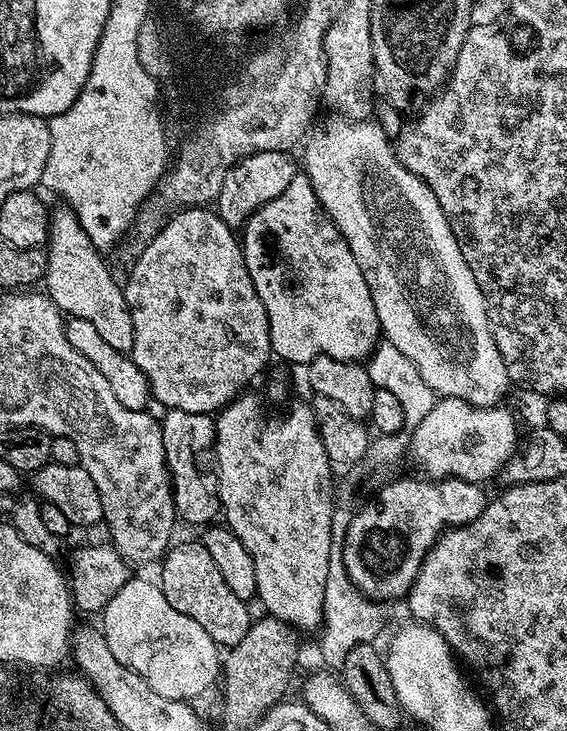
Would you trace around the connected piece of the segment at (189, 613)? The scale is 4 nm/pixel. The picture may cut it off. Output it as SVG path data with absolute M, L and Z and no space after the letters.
M199 539L184 540L173 543L159 561L160 577L158 583L162 594L166 594L166 602L178 610L178 614L186 614L186 618L194 618L210 638L221 649L233 648L242 638L246 638L246 630L250 630L254 613L248 609L249 605L237 598L230 586L226 586L222 574L214 558L206 551L206 546Z

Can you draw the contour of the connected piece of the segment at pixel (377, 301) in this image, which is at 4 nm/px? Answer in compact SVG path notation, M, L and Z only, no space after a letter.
M332 114L329 120L324 120L321 124L313 123L302 144L302 149L304 148L303 175L307 176L309 182L312 183L312 189L320 199L324 213L332 219L334 226L342 234L342 238L346 238L346 242L350 246L350 254L354 254L354 262L358 262L358 270L362 270L362 278L366 278L366 286L370 286L370 298L374 298L374 310L378 314L383 339L398 346L398 350L402 350L402 354L406 354L406 358L410 358L410 362L414 362L418 374L422 374L422 382L426 382L426 386L430 386L437 397L462 398L462 402L473 404L475 408L497 407L503 401L500 399L507 394L508 388L510 389L510 381L506 374L506 362L502 362L500 351L492 337L493 321L490 319L490 309L484 298L484 291L478 286L466 258L462 258L458 238L454 238L454 230L450 230L450 222L446 218L442 206L438 206L438 198L434 198L434 190L430 190L430 186L426 186L426 182L422 182L422 178L410 174L410 170L406 170L406 166L402 166L402 162L398 162L389 133L385 132L379 123L372 121L371 124L370 121L371 119L368 118L355 120Z

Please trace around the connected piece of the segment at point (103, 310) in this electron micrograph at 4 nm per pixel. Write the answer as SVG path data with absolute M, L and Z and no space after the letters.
M67 205L59 207L54 208L49 215L47 274L42 281L45 293L63 315L90 322L112 349L131 353L134 344L133 318L123 287L112 276L101 257L101 251L90 242L76 213Z

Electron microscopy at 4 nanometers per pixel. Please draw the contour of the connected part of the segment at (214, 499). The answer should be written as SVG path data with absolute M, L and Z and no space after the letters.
M167 409L160 420L164 453L168 463L168 474L172 477L172 497L177 517L188 524L208 526L221 515L220 498L213 485L204 481L200 468L196 465L196 455L213 447L216 439L216 426L213 417L208 414L190 414L186 410Z

